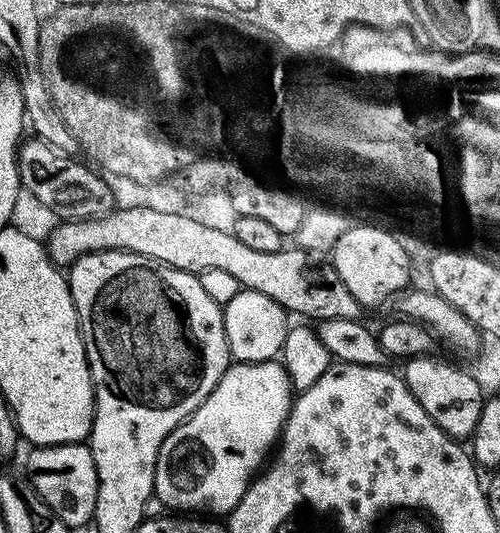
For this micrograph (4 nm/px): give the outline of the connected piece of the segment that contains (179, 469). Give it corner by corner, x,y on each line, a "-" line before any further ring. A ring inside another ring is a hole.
234,362
230,365
215,385
215,389
211,389
209,396
201,402
199,409
188,415
169,434
167,441
163,441
159,449
153,494
161,502
162,508
174,507
177,510
174,512
177,513
228,516
229,512
235,509
235,505
239,505
243,493
247,493
250,483
262,470
271,448
280,440
281,430
285,427
294,398
295,391
289,382
289,375
280,362

